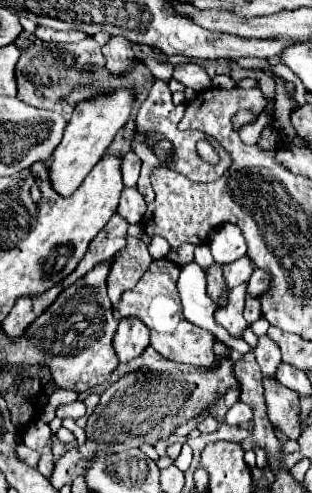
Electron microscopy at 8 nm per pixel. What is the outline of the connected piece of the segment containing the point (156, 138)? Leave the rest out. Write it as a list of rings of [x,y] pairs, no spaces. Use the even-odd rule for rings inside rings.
[[[156,81],[148,99],[142,103],[136,119],[134,119],[134,135],[132,135],[132,151],[142,159],[142,173],[138,179],[136,189],[142,193],[144,201],[154,199],[154,191],[150,185],[150,173],[156,165],[166,165],[166,161],[180,161],[180,169],[186,171],[186,175],[196,175],[198,183],[216,181],[230,165],[230,157],[220,157],[216,165],[210,165],[196,153],[196,143],[204,139],[206,135],[200,135],[200,131],[178,131],[178,123],[184,115],[184,105],[172,103],[172,91],[168,89],[166,81]]]

